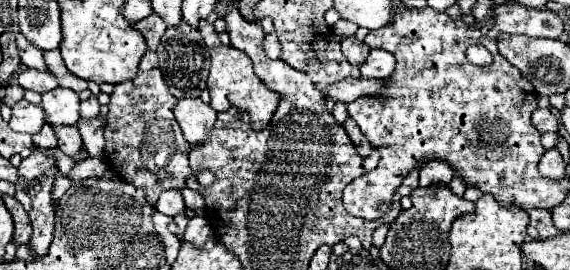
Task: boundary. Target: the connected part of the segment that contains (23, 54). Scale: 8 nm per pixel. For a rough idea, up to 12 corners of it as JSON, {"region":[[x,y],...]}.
{"region":[[22,33],[16,47],[22,65],[46,71],[42,49],[38,49]]}

